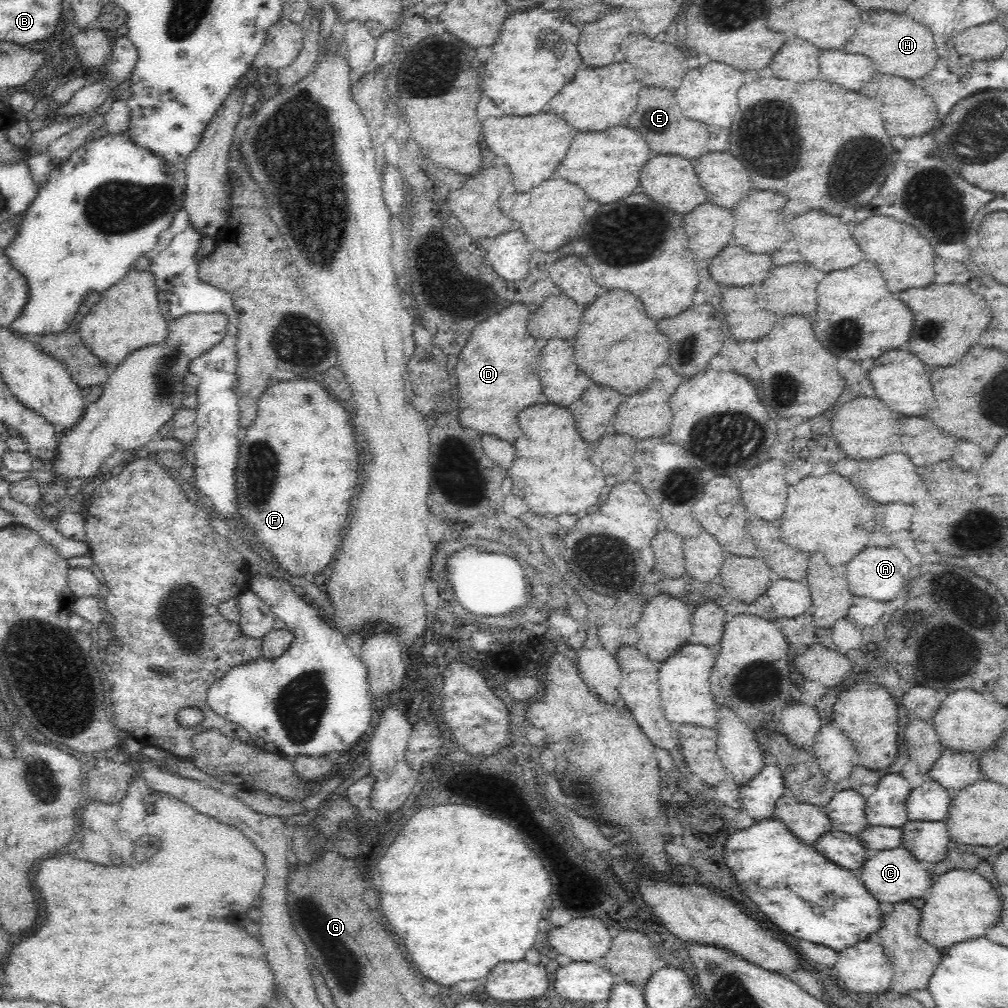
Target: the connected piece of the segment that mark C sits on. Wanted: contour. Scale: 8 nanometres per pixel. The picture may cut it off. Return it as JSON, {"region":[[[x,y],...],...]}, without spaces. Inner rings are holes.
{"region":[[[903,847],[878,851],[864,863],[857,875],[879,903],[908,903],[914,899],[926,898],[935,883],[934,876],[930,876],[922,863]]]}

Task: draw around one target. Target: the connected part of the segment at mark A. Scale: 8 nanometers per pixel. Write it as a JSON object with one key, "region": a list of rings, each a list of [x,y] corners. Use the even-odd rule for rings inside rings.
{"region":[[[866,548],[859,552],[850,564],[847,564],[850,590],[854,596],[868,596],[878,602],[890,602],[898,597],[898,592],[903,592],[904,582],[907,581],[910,572],[910,561],[904,556],[900,549],[888,548]]]}

